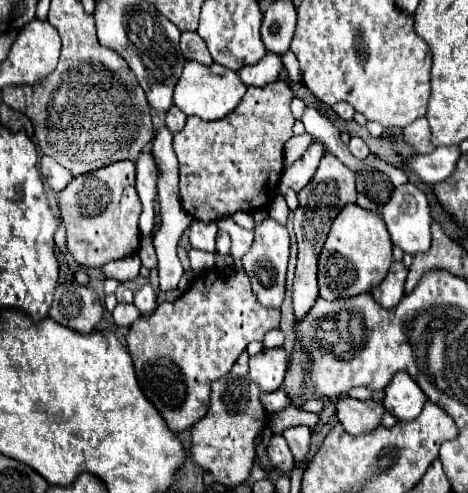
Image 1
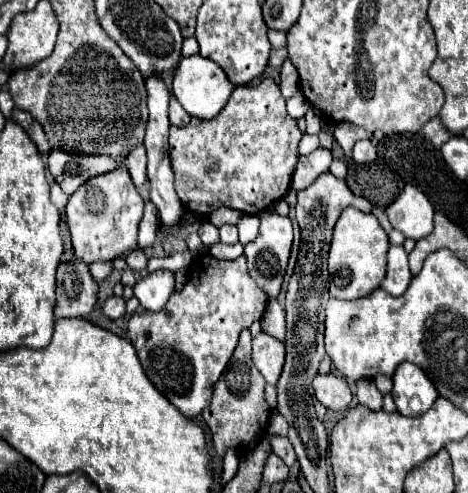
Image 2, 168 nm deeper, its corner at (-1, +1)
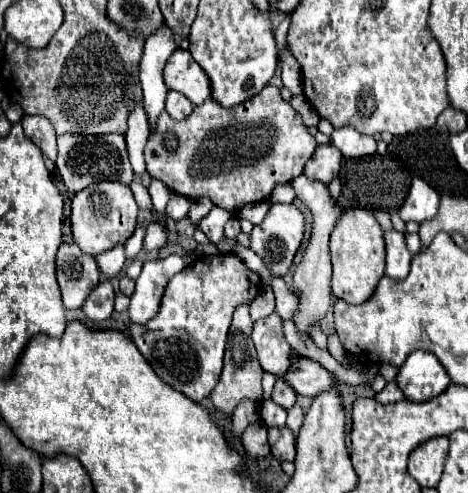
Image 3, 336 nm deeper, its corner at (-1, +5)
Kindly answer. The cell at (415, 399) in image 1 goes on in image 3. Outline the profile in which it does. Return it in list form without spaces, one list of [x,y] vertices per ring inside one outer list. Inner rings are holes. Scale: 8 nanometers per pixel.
[[[416,351],[406,357],[396,383],[408,401],[420,403],[438,397],[450,385],[450,379],[432,353]]]

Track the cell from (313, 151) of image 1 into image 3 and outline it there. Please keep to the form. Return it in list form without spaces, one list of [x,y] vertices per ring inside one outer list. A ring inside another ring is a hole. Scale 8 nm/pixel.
[[[318,145],[304,167],[304,175],[328,185],[340,173],[340,161],[342,153],[334,145]]]

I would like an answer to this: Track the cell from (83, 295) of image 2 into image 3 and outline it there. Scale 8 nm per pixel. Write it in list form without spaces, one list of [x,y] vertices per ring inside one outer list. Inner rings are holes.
[[[62,243],[56,255],[56,275],[66,309],[80,309],[98,285],[100,269],[96,259],[82,253],[76,243]]]

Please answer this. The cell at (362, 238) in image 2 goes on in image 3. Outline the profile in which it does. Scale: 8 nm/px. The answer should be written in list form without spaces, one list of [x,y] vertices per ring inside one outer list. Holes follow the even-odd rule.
[[[346,209],[330,235],[332,293],[348,303],[364,303],[384,277],[384,231],[368,209]]]

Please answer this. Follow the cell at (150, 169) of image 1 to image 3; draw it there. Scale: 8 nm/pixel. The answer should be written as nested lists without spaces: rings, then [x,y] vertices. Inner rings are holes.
[[[138,103],[136,109],[128,117],[128,131],[126,131],[126,145],[128,145],[128,155],[130,163],[136,175],[146,173],[146,161],[144,161],[144,145],[148,141],[150,127],[148,127],[148,117],[144,107]]]

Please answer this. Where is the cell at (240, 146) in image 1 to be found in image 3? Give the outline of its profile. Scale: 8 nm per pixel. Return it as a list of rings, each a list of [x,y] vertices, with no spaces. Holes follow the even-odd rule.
[[[266,85],[256,97],[230,109],[208,99],[180,123],[164,111],[146,143],[146,167],[174,193],[192,201],[208,197],[214,205],[238,213],[244,205],[268,201],[276,185],[298,177],[314,149],[316,141],[308,135],[302,117],[280,97],[278,87]],[[166,133],[178,139],[174,151],[164,147]]]

